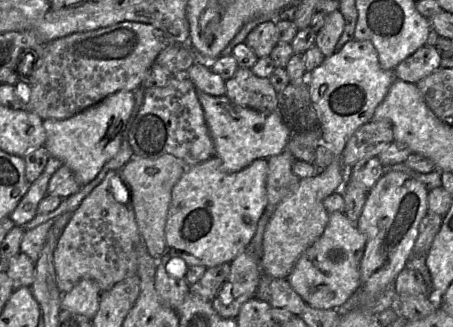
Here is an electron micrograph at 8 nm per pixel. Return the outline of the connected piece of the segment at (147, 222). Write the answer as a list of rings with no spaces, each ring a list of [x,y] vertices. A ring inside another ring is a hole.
[[[163,154],[156,158],[133,155],[121,169],[123,177],[130,186],[131,203],[138,228],[150,255],[155,259],[161,259],[166,252],[165,227],[172,198],[172,189],[186,168],[187,166],[181,159],[171,154]]]

